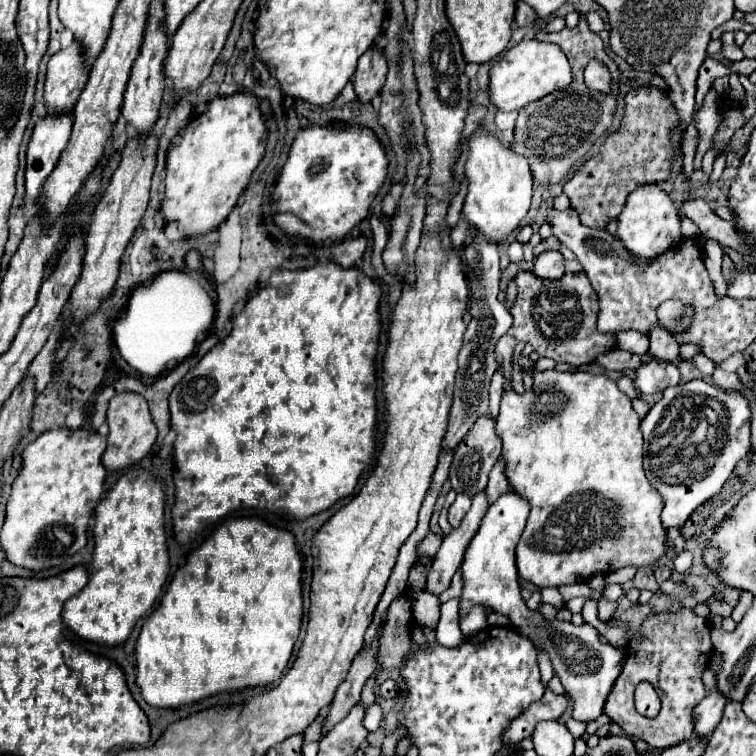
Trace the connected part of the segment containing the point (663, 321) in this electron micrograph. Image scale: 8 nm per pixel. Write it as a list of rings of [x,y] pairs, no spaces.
[[[669,299],[657,307],[657,319],[665,331],[677,335],[677,333],[683,333],[689,329],[689,325],[693,321],[693,307],[683,301]]]

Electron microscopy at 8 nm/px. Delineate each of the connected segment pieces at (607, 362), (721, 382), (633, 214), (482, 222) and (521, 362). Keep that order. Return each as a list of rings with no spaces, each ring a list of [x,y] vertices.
[[[613,349],[609,355],[605,353],[605,355],[597,357],[597,363],[601,363],[609,371],[625,371],[625,369],[633,369],[635,365],[639,365],[641,357],[621,351],[621,349]]]
[[[715,369],[713,381],[721,389],[745,389],[745,385],[739,381],[739,377],[735,373],[727,373],[727,371],[721,371],[721,369]]]
[[[641,185],[641,189],[629,193],[621,213],[617,215],[615,237],[633,257],[653,259],[681,243],[681,217],[665,191],[661,191],[657,185]]]
[[[479,125],[473,137],[469,139],[469,155],[463,171],[469,181],[463,215],[491,241],[501,243],[511,231],[519,229],[519,223],[527,217],[529,211],[533,175],[529,171],[527,159],[505,147],[495,135],[491,135],[483,129],[483,125]]]
[[[519,355],[517,365],[531,371],[533,385],[525,393],[503,389],[495,431],[503,443],[501,457],[509,489],[525,497],[531,507],[515,551],[519,577],[543,589],[587,581],[599,571],[609,573],[627,565],[645,567],[657,563],[667,549],[667,531],[659,519],[665,501],[643,473],[641,419],[633,411],[631,399],[605,375],[537,371],[527,355]]]

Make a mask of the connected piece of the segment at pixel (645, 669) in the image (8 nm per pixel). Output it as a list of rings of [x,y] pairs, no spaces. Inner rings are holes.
[[[679,609],[677,613],[649,613],[641,629],[631,637],[627,645],[627,657],[621,675],[613,683],[609,697],[605,699],[603,713],[631,737],[645,741],[655,749],[665,749],[687,741],[693,737],[693,709],[699,705],[707,691],[701,683],[701,673],[713,655],[713,645],[709,637],[709,621],[697,617],[689,609]],[[641,681],[649,681],[657,695],[661,697],[661,711],[657,717],[649,719],[639,715],[633,705],[635,687]]]

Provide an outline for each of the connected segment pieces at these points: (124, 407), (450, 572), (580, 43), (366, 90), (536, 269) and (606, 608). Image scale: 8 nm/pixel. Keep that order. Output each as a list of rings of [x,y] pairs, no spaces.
[[[121,393],[111,399],[107,411],[107,425],[109,425],[107,451],[103,453],[103,467],[107,471],[121,471],[123,467],[139,463],[149,453],[157,439],[157,429],[151,421],[149,405],[141,395],[135,393]]]
[[[479,493],[473,497],[473,505],[469,509],[469,513],[465,515],[463,523],[453,529],[443,541],[441,541],[441,547],[439,551],[435,553],[433,557],[433,565],[431,565],[431,571],[427,575],[427,585],[425,585],[425,591],[433,593],[433,595],[441,595],[449,583],[451,583],[451,577],[455,575],[455,571],[461,567],[461,561],[463,561],[463,553],[469,545],[469,541],[473,539],[473,535],[477,533],[479,525],[481,525],[481,519],[483,519],[483,513],[489,509],[487,505],[487,499],[485,499],[485,493]]]
[[[583,17],[575,29],[561,29],[557,33],[539,31],[539,33],[535,33],[535,39],[545,41],[545,43],[555,43],[561,47],[561,51],[567,55],[567,59],[571,63],[573,75],[579,75],[579,85],[585,85],[583,71],[591,59],[601,59],[601,63],[605,63],[613,75],[619,73],[617,65],[605,53],[601,37],[589,31]]]
[[[369,49],[365,55],[361,55],[357,71],[353,75],[353,87],[357,93],[357,101],[369,103],[383,87],[387,73],[387,61],[381,51]]]
[[[545,251],[535,259],[531,273],[541,279],[561,279],[565,273],[565,259],[559,251]]]
[[[599,599],[599,601],[597,601],[597,607],[599,607],[599,613],[597,613],[597,617],[599,617],[603,623],[609,623],[609,621],[613,621],[613,617],[615,617],[615,611],[617,611],[617,601]]]

